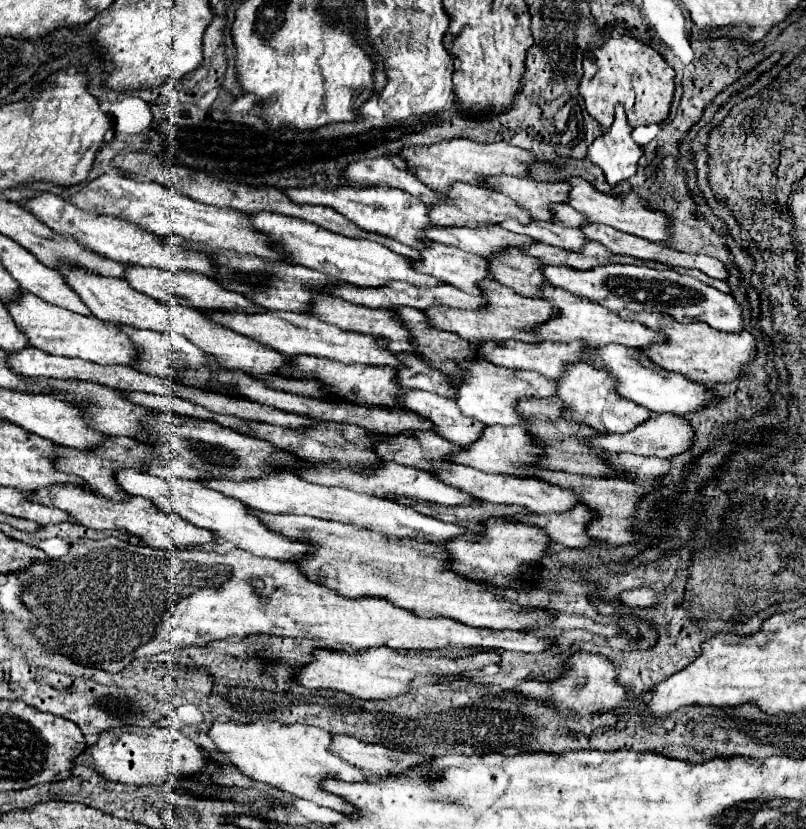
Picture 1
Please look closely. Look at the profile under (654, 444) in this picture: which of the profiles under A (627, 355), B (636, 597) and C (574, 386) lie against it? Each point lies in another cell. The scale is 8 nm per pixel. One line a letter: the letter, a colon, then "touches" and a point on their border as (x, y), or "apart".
A: touches (666, 412)
B: apart
C: touches (625, 431)

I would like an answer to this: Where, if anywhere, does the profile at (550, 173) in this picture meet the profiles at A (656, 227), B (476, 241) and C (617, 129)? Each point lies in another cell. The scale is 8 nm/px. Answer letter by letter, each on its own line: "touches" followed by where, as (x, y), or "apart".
A: touches (595, 186)
B: apart
C: touches (603, 172)

